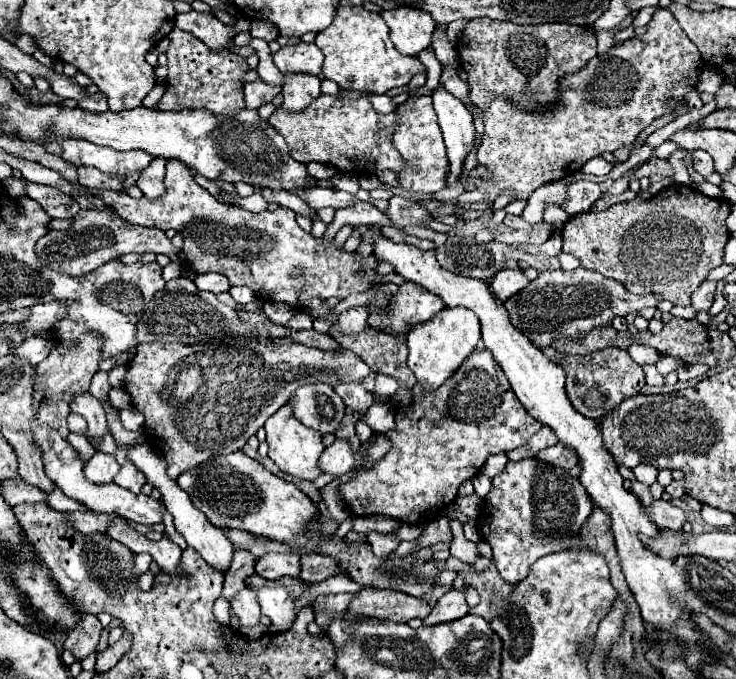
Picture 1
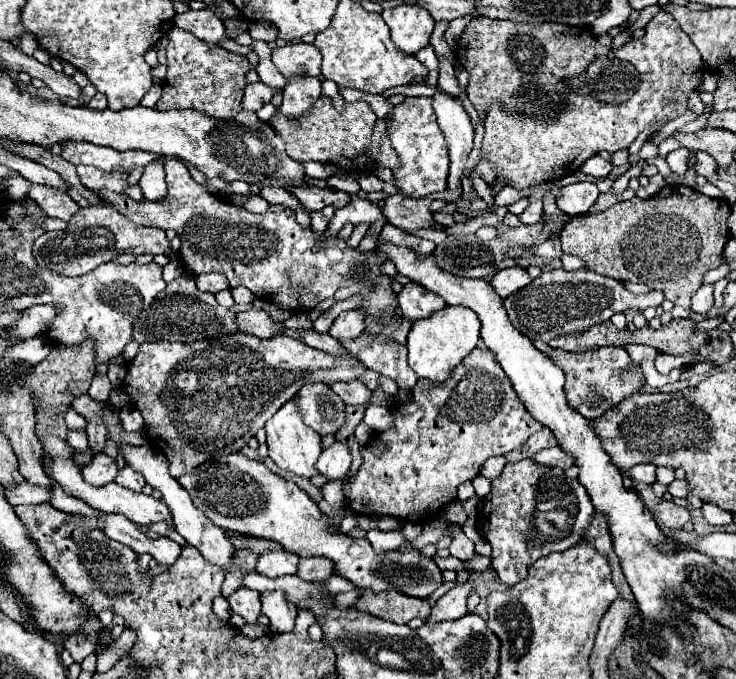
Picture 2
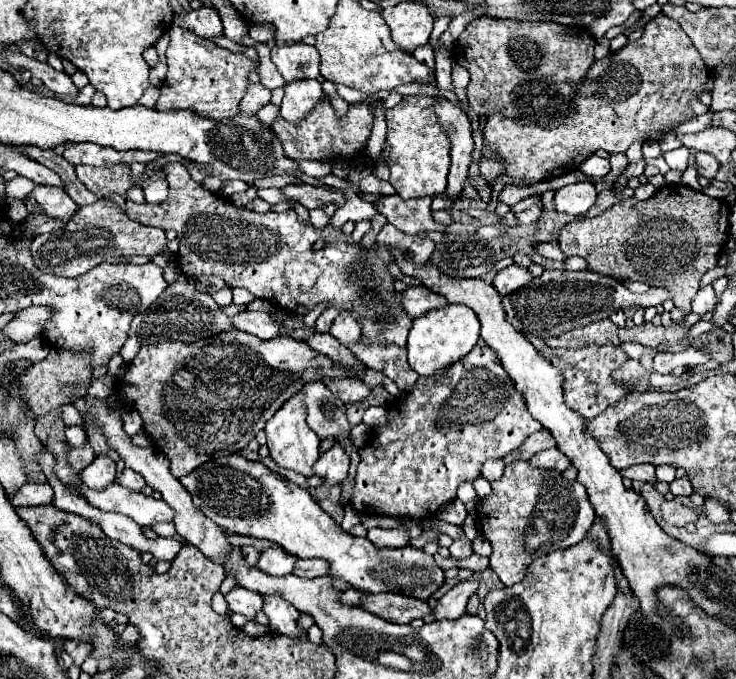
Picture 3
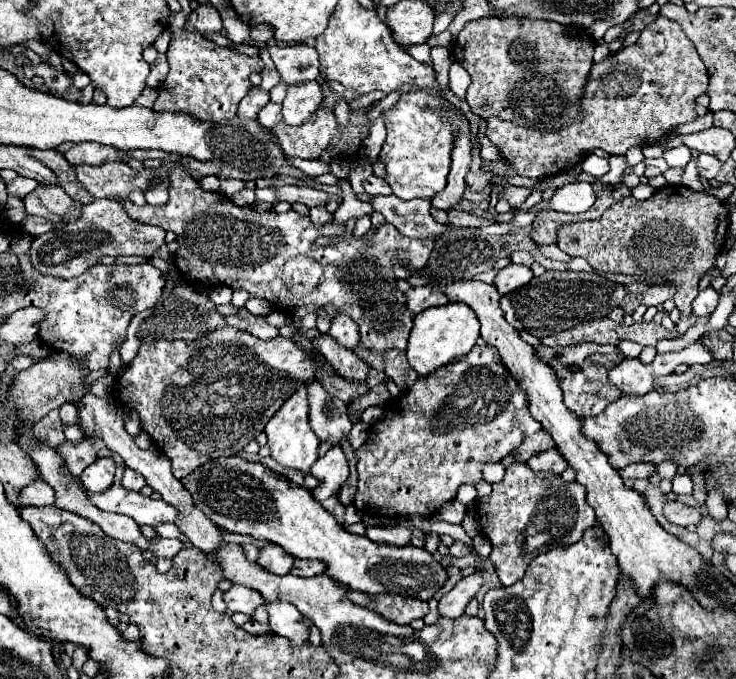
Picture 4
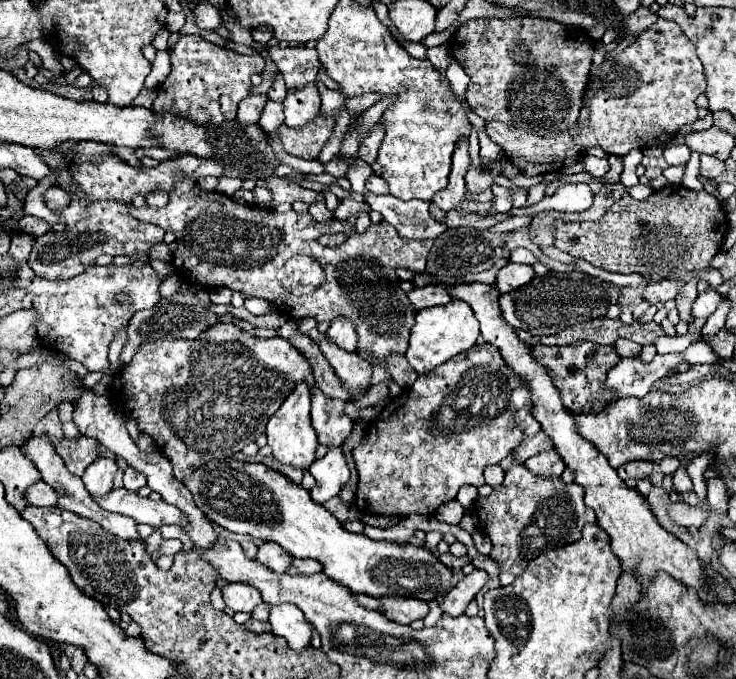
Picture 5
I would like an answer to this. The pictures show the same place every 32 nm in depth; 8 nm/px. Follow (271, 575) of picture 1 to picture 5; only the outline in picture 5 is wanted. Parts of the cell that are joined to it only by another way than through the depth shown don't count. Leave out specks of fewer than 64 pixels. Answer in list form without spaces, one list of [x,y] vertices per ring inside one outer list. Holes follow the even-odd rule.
[[[266,542],[264,546],[260,546],[256,560],[260,564],[264,564],[266,568],[270,568],[272,572],[278,572],[278,574],[284,574],[290,568],[290,564],[292,564],[290,554],[284,552],[284,548],[280,548],[274,542]]]

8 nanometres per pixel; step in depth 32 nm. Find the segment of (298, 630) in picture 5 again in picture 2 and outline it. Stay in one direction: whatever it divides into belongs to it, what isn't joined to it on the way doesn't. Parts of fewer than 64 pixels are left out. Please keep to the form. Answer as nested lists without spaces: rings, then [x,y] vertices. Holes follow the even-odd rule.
[[[282,590],[260,592],[260,602],[262,614],[270,618],[272,632],[292,632],[296,620],[296,606],[286,600],[286,594]]]

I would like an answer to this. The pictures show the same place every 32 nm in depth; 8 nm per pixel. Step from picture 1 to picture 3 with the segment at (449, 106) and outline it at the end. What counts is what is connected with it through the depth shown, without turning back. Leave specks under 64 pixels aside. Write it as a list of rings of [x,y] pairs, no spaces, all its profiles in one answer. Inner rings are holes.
[[[436,96],[436,116],[438,122],[444,126],[448,140],[450,140],[450,174],[448,174],[448,196],[442,194],[432,200],[432,210],[444,210],[452,204],[450,196],[462,194],[464,178],[468,176],[468,164],[470,164],[470,152],[474,148],[472,140],[472,126],[468,120],[468,114],[460,108],[458,102],[450,102],[444,96]]]

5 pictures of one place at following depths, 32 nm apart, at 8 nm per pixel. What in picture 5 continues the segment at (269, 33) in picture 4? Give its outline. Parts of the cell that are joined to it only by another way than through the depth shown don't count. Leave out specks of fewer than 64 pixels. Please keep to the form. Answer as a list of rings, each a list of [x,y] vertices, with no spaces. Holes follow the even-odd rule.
[[[258,26],[258,28],[252,30],[252,38],[254,38],[256,42],[260,42],[260,44],[268,44],[272,36],[274,36],[274,34],[272,34],[272,28],[270,28],[270,26]]]

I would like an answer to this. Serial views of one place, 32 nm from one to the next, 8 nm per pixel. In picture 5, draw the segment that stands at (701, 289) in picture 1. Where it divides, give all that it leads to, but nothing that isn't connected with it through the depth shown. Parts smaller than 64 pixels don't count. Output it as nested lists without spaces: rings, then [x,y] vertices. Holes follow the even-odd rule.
[[[712,288],[698,294],[698,298],[692,304],[692,316],[694,318],[708,318],[720,304],[720,294]]]

